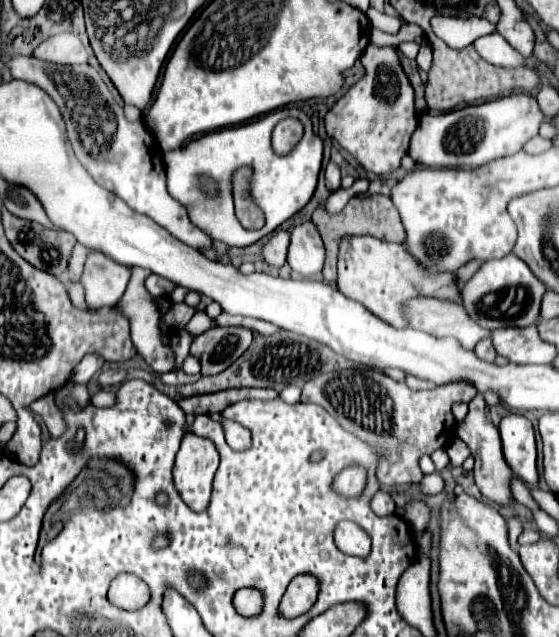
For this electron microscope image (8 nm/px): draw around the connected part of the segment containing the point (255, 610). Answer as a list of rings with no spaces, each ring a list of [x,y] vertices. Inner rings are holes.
[[[240,589],[234,597],[234,607],[246,617],[258,615],[262,611],[262,595],[254,589]]]

